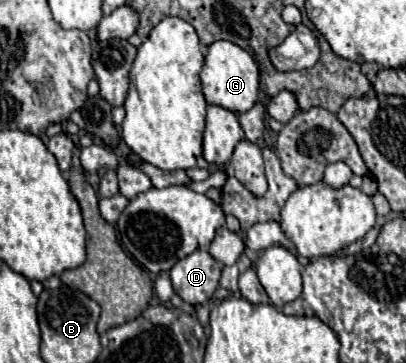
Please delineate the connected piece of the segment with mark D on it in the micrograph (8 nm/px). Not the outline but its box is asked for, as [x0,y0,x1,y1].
[170,251,222,305]

